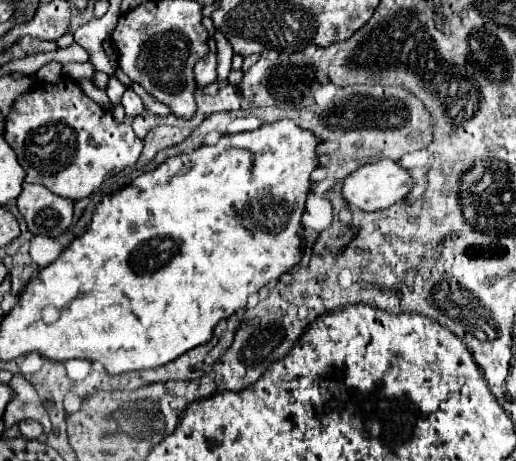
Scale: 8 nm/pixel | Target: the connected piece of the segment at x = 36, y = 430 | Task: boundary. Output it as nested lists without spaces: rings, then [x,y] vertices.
[[[21,421],[19,431],[25,439],[39,439],[43,435],[43,427],[37,421]]]

